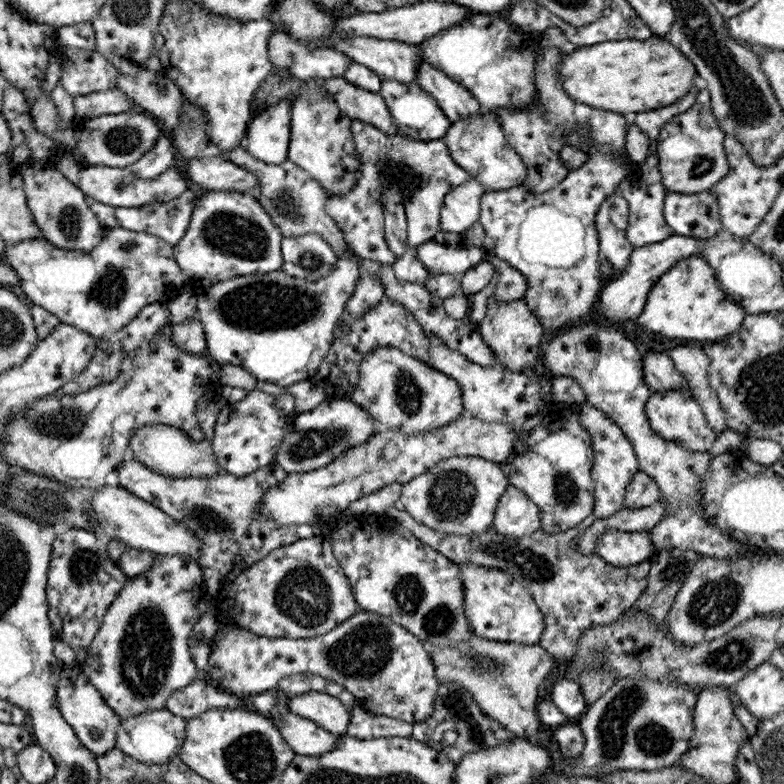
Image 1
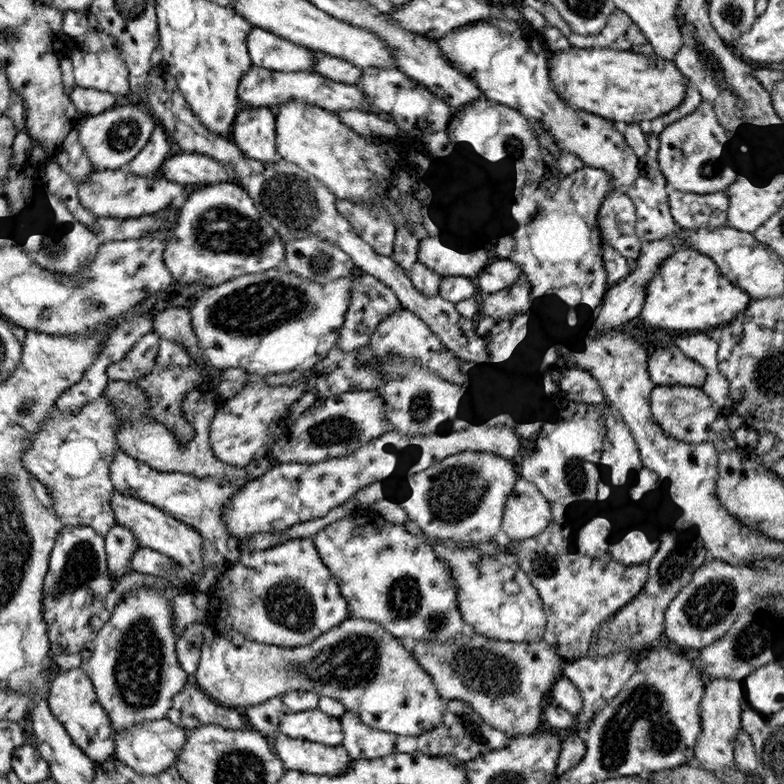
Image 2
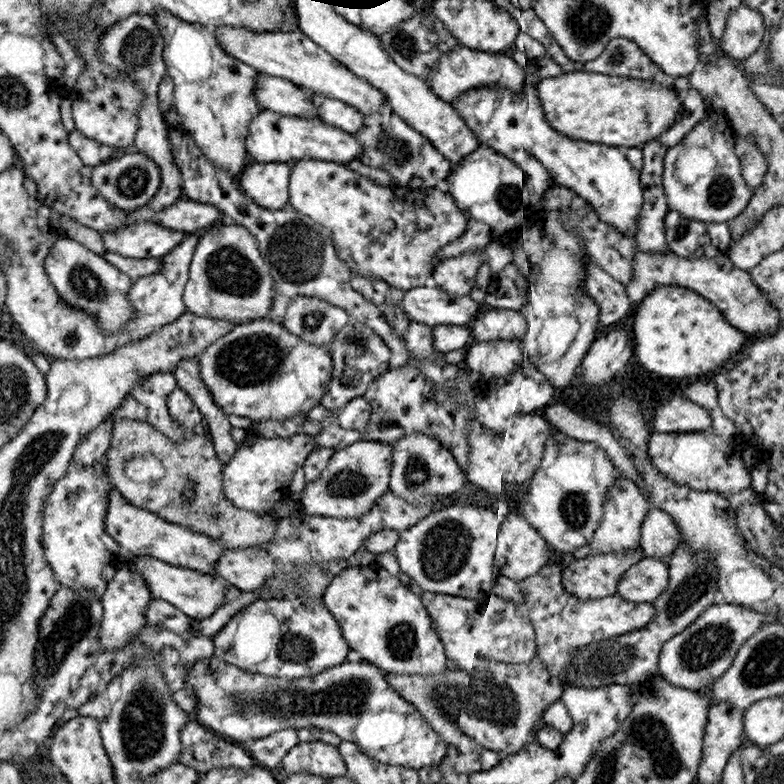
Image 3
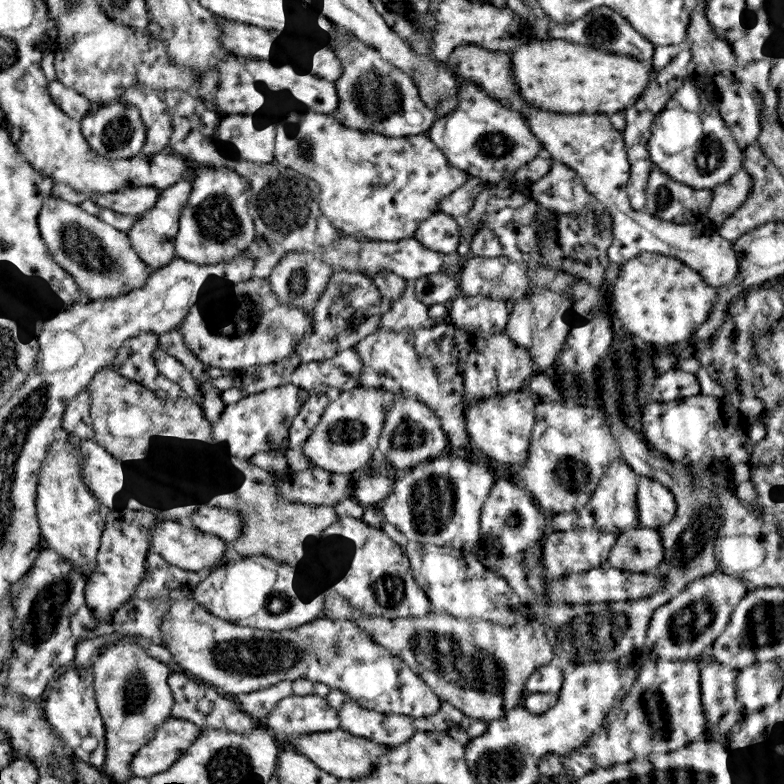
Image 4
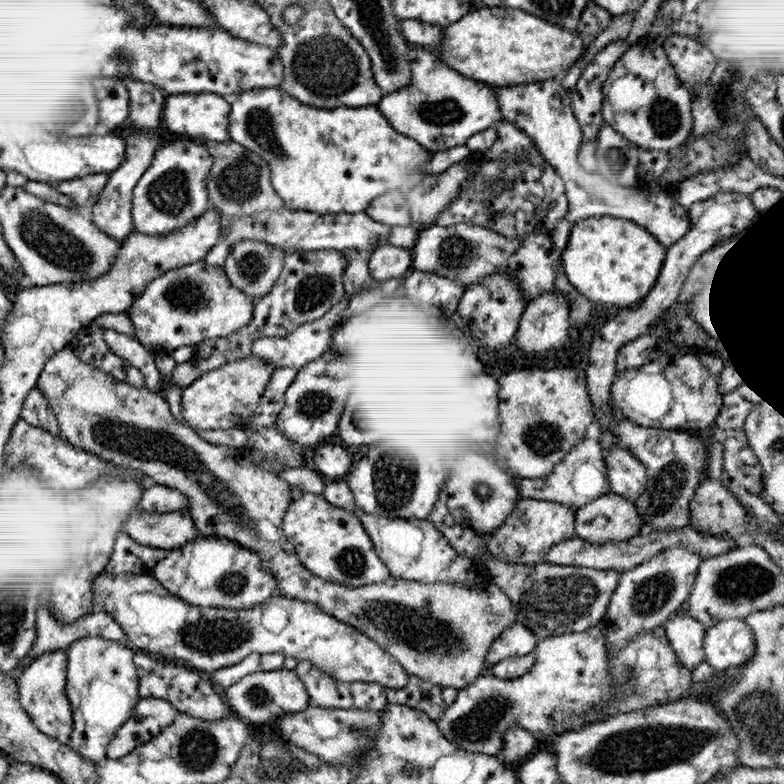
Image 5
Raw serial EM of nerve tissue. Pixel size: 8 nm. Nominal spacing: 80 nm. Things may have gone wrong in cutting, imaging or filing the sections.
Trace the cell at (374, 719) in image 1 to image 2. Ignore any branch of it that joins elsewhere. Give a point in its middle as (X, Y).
(359, 742)

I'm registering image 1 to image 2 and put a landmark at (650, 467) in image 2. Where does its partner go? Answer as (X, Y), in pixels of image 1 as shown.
(647, 476)

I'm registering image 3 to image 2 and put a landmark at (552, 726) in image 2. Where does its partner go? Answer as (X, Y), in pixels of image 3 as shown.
(550, 752)

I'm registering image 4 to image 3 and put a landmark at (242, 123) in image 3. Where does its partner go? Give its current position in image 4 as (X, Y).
(230, 76)

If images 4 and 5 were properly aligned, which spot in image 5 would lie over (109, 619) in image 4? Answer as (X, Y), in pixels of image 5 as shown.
(78, 600)

